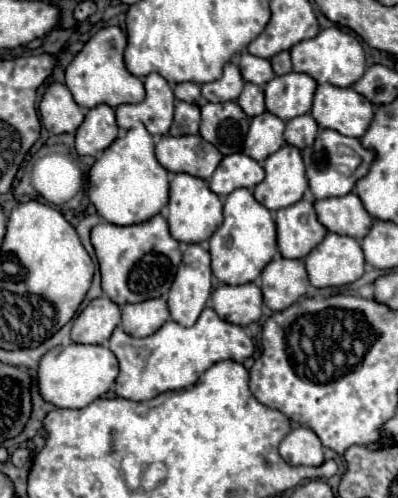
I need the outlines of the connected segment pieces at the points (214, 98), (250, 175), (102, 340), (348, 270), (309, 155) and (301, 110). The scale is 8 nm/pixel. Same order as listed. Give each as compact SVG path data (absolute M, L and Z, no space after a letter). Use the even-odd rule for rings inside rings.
M226 64L224 76L216 82L202 84L202 96L208 102L230 102L236 100L244 88L244 78L240 74L240 68L236 64Z
M236 152L222 158L220 166L208 180L208 186L218 196L228 196L236 188L254 188L262 180L264 180L264 168L250 156Z
M100 296L78 314L70 338L78 344L106 344L118 324L120 308L108 296Z
M328 234L304 260L308 280L316 288L344 286L364 274L364 254L360 242L350 236Z
M322 130L316 142L306 148L304 152L304 164L306 164L306 176L310 182L310 192L316 200L330 198L330 196L346 196L352 192L354 184L360 176L364 176L374 160L374 152L360 146L358 138L348 138L336 130ZM360 166L360 172L356 172Z
M290 72L284 76L276 76L264 86L266 110L282 118L284 122L308 114L312 108L316 86L316 80L306 74Z

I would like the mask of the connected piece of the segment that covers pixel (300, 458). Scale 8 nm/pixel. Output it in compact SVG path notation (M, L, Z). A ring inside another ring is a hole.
M298 426L280 442L280 456L296 466L320 466L324 462L324 446L314 430Z

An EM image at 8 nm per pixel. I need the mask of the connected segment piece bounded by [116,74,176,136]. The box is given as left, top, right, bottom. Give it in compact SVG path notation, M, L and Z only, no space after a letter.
M148 74L144 78L146 98L138 104L122 104L116 108L116 124L130 130L140 120L150 134L164 136L170 130L174 116L174 92L160 74Z

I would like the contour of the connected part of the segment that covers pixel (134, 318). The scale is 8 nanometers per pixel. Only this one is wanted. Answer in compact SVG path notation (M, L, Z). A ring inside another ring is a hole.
M160 298L160 302L148 300L138 304L126 304L122 308L122 330L134 338L146 338L154 334L166 320L170 318L170 312L166 308L166 302Z

